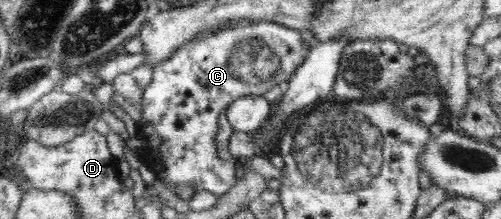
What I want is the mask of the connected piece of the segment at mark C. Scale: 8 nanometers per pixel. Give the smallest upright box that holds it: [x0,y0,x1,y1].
[129,22,311,197]

